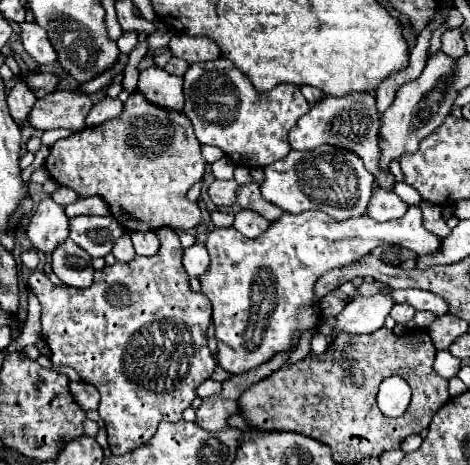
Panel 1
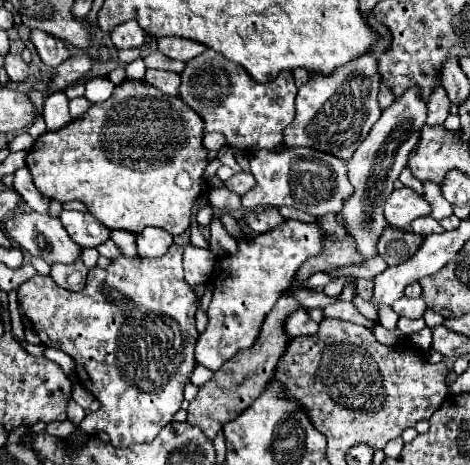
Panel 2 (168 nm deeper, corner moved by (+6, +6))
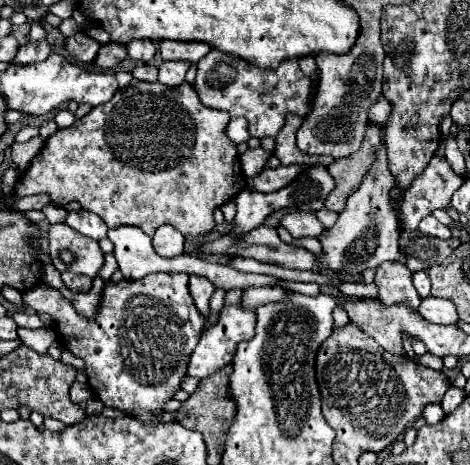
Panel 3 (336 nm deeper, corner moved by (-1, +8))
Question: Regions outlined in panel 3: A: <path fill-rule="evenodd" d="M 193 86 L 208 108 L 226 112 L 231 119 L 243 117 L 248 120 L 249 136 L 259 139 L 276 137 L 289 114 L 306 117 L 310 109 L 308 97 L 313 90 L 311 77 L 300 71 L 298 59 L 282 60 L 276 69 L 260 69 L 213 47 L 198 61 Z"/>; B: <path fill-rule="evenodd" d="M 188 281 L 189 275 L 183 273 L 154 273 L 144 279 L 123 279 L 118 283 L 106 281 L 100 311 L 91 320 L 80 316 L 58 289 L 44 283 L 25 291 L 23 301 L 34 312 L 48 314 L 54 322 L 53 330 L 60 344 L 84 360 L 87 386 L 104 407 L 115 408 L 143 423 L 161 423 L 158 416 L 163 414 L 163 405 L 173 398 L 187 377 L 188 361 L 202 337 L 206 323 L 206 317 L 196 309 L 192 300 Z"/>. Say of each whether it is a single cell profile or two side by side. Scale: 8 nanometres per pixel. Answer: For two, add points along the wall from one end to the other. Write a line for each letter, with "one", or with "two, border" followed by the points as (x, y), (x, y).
A: one
B: one

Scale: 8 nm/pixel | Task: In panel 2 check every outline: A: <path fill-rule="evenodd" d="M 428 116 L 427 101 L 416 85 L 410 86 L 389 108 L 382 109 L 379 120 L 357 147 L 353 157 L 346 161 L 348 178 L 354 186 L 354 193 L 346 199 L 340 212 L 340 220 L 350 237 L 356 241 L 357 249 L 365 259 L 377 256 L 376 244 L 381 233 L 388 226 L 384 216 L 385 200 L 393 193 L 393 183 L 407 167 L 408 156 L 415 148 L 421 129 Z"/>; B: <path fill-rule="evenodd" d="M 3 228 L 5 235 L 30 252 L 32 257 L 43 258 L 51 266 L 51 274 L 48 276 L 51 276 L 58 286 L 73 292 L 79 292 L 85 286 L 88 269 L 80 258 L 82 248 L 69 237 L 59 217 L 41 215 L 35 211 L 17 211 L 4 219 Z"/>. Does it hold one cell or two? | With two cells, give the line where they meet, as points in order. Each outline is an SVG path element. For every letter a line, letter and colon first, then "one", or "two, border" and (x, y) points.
A: one
B: two, border (79, 257), (67, 263), (57, 261), (50, 265)

